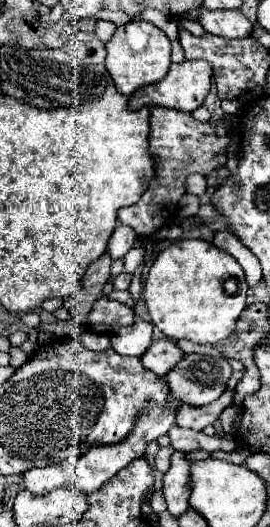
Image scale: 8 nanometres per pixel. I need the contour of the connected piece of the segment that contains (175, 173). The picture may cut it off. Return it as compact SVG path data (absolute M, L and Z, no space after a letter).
M155 107L151 111L149 145L157 165L155 177L149 189L139 199L139 203L119 211L119 223L131 227L139 237L151 237L165 225L165 221L177 209L179 199L185 195L187 177L191 173L211 175L217 167L223 167L227 163L231 147L231 129L225 117L219 123L201 123L191 113L167 107Z

